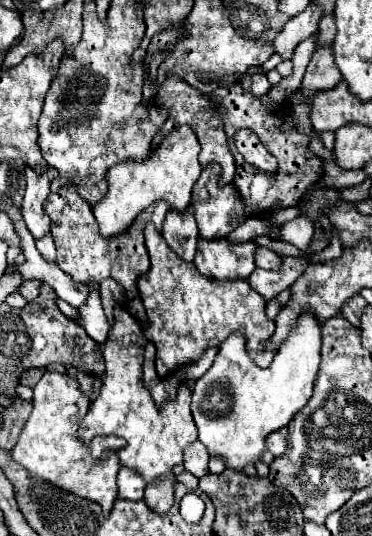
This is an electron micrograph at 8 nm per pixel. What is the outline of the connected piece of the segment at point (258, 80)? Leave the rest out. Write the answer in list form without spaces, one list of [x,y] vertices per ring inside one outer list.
[[[255,73],[251,79],[253,79],[253,83],[251,83],[251,93],[253,95],[265,95],[269,91],[271,83],[267,81],[267,77],[263,73]]]

